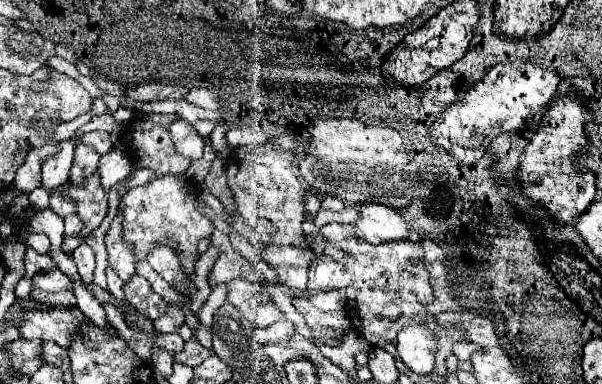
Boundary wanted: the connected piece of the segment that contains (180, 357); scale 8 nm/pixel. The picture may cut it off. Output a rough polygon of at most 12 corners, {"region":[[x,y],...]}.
{"region":[[190,338],[174,358],[188,366],[198,366],[214,352]]}

